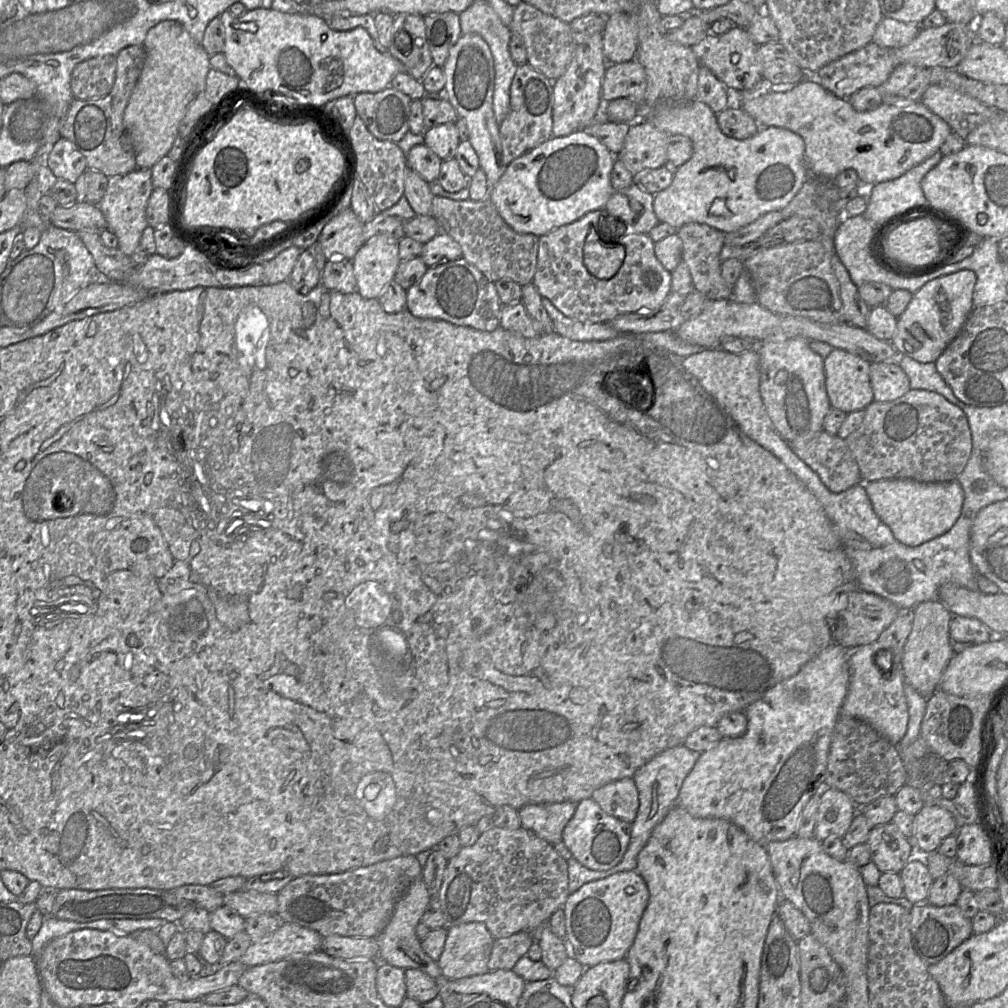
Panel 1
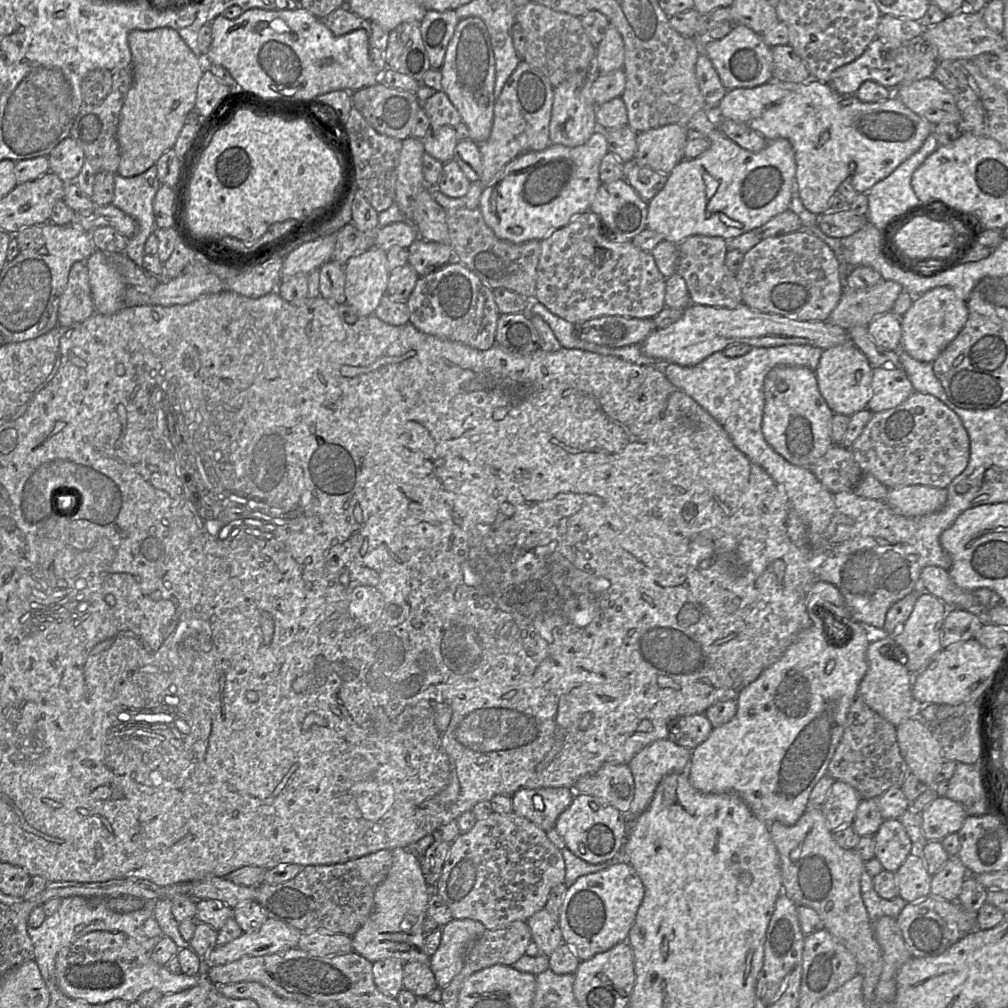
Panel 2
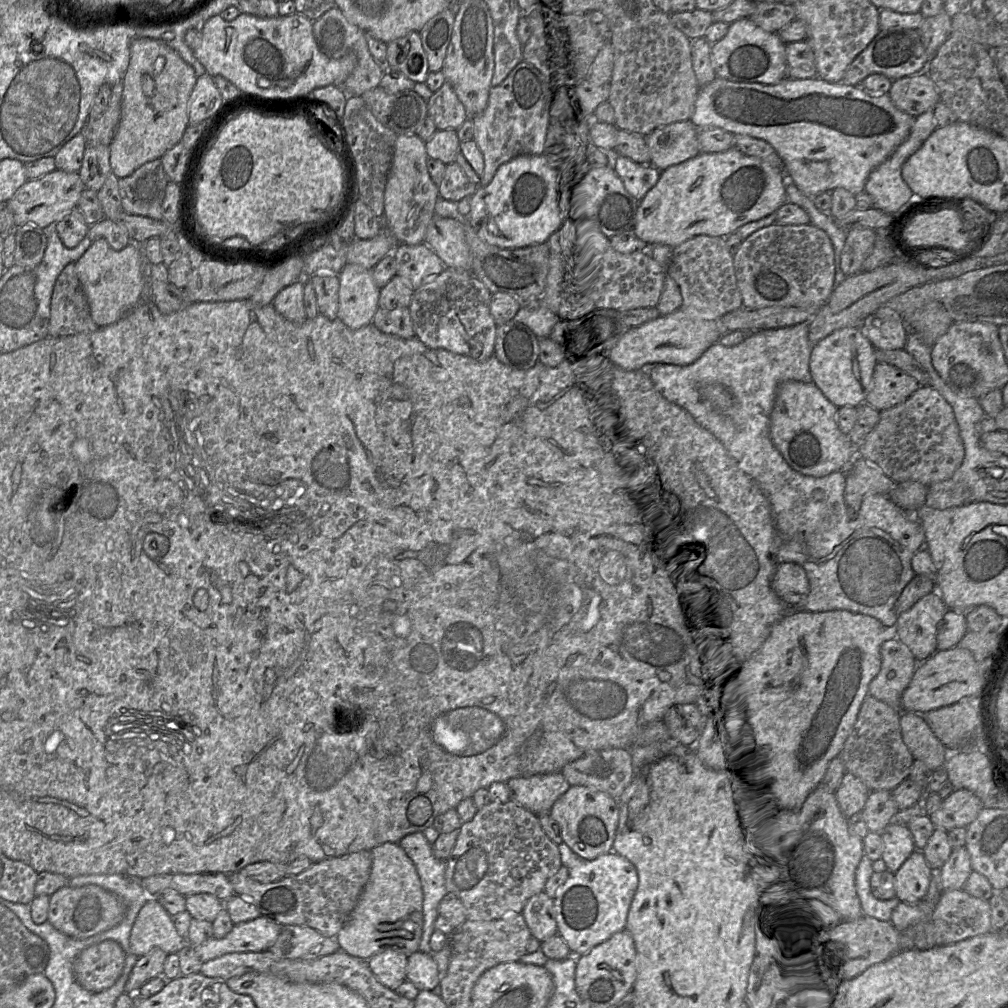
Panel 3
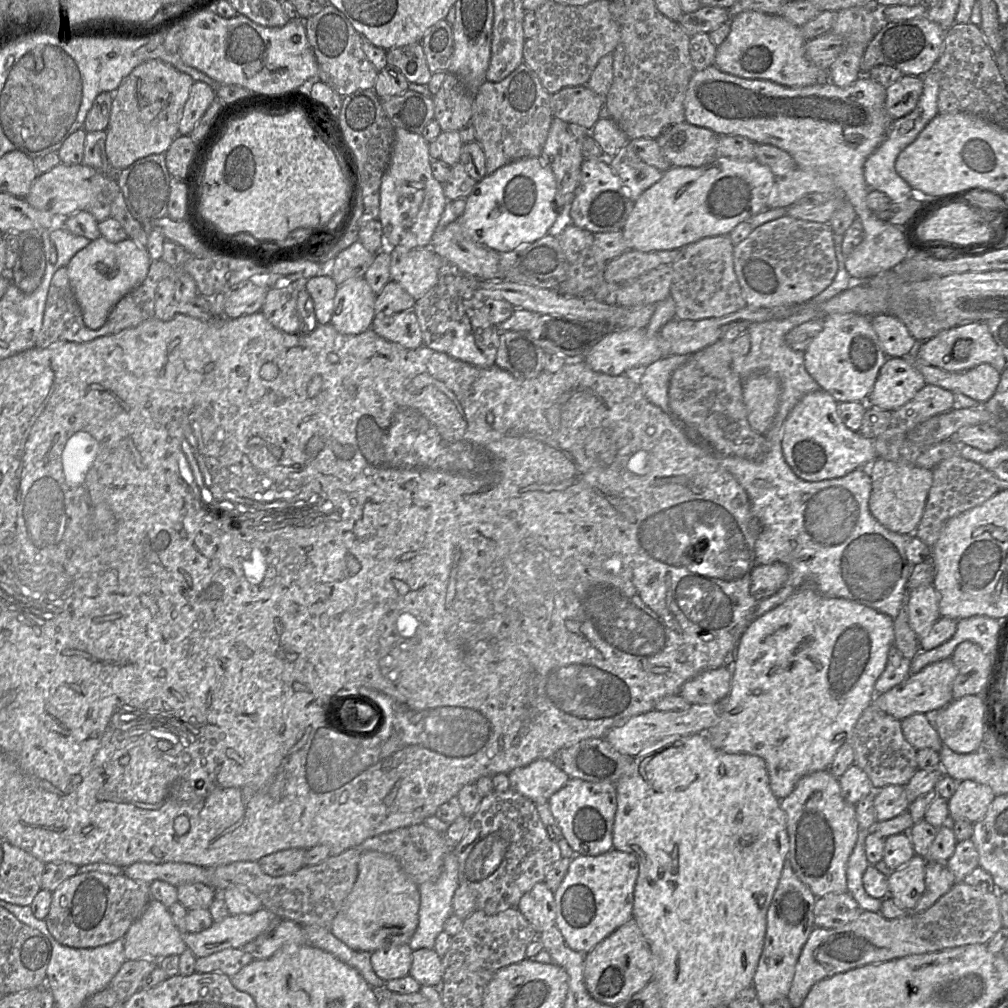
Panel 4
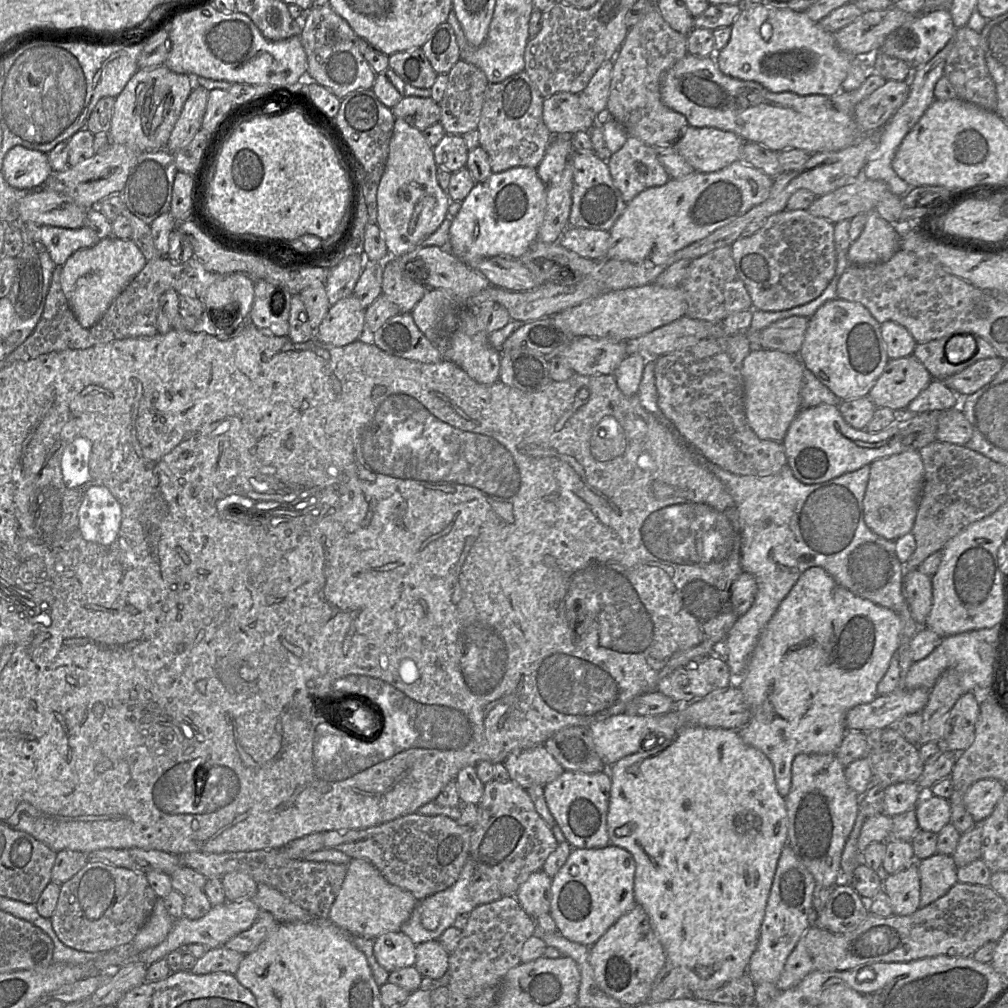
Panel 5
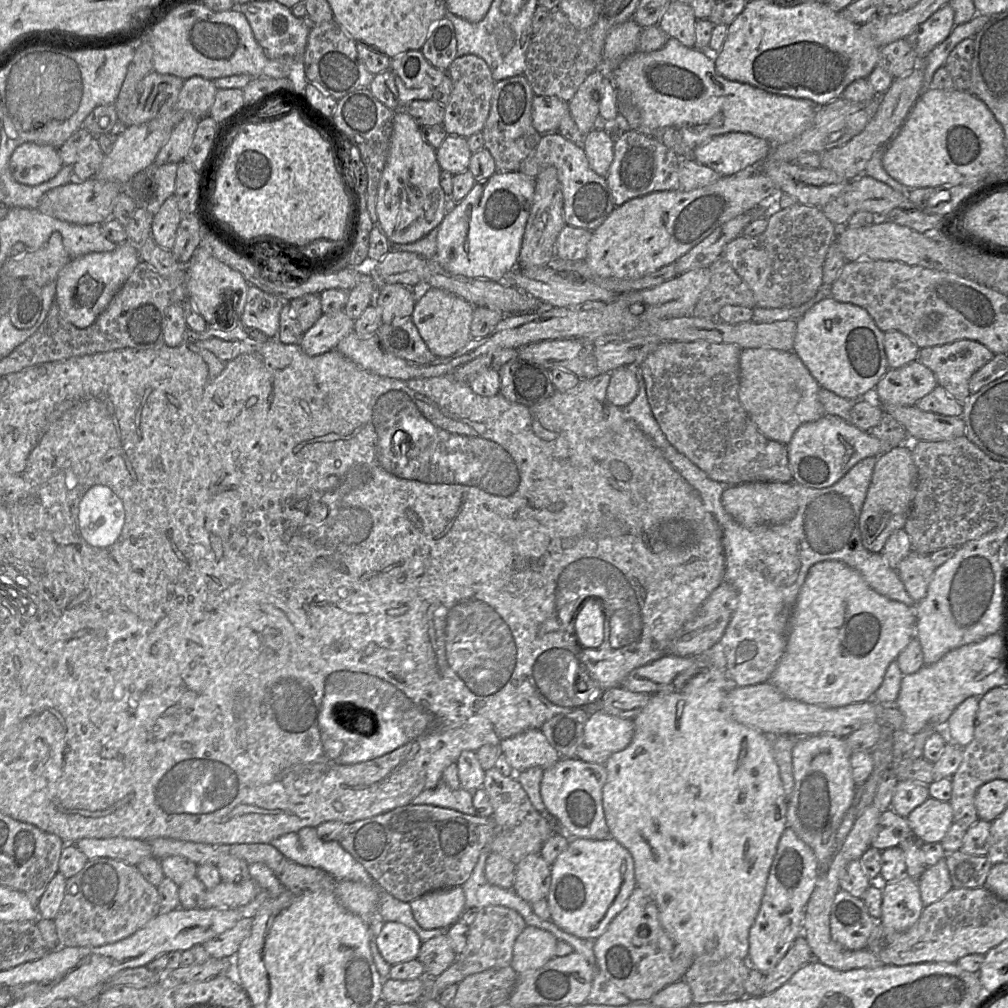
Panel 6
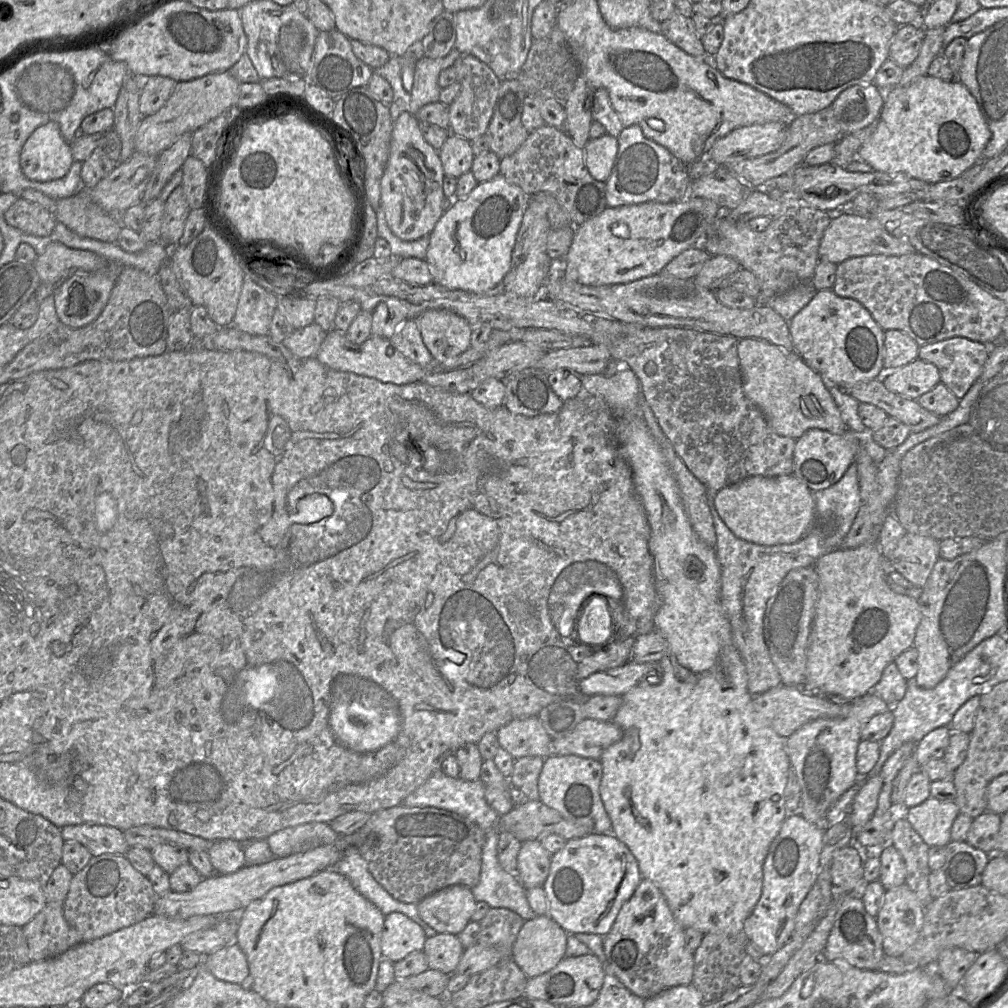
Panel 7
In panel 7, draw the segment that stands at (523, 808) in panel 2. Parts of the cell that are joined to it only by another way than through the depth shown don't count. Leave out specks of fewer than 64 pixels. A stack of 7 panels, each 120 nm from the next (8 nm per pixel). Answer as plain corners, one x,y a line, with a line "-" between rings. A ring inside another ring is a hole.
538,716
514,719
496,732
498,744
514,759
551,755
551,738

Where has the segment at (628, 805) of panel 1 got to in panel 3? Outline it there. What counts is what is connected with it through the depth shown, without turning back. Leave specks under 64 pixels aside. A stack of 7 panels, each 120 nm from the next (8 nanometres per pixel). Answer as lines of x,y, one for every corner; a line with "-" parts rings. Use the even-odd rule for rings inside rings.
626,748
589,752
565,764
561,773
570,786
587,786
617,800
635,776
630,750

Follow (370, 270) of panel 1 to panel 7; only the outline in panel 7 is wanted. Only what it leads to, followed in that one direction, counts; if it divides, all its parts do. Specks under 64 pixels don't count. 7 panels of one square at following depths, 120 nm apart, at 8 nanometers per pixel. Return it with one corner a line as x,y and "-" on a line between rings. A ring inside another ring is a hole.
312,323
302,329
294,330
282,344
295,357
308,359
315,357
327,333
318,324

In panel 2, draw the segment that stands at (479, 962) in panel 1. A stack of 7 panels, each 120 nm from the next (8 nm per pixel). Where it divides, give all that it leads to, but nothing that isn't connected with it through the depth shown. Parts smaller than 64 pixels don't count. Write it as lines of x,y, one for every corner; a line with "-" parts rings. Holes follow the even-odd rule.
452,919
442,928
440,945
430,956
430,968
440,988
447,986
461,971
470,944
486,930
472,919

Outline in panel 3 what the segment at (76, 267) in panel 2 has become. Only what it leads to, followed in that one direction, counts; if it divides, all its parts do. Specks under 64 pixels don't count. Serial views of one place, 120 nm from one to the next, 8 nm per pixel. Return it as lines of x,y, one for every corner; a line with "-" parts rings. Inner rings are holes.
69,263
53,287
47,337
92,333
100,329
102,327
91,318
87,298
75,271
75,263

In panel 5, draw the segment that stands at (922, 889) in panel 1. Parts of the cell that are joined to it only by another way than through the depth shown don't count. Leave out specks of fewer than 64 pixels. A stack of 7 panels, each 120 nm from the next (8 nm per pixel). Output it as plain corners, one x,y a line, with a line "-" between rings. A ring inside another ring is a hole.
917,862
890,874
883,881
893,915
908,916
920,909
920,875

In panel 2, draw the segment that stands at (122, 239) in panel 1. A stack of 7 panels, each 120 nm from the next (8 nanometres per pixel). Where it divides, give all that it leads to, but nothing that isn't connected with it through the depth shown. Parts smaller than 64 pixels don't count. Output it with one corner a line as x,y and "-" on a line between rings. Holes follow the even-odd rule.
156,165
133,177
114,175
112,205
131,216
138,225
137,234
127,239
124,250
125,255
138,266
142,265
146,240
156,231
153,201
160,186

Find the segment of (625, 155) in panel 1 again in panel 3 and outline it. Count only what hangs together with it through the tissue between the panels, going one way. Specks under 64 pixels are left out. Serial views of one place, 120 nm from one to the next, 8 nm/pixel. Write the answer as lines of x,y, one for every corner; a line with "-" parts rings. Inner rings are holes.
685,120
658,127
644,136
650,165
663,171
699,155
698,132
690,120

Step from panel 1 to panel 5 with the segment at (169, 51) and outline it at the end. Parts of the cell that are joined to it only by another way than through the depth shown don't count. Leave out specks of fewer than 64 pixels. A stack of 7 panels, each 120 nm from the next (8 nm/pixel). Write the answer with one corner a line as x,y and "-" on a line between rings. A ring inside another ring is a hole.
166,65
138,69
115,98
109,130
111,142
139,151
166,148
171,131
194,87
191,76
173,72

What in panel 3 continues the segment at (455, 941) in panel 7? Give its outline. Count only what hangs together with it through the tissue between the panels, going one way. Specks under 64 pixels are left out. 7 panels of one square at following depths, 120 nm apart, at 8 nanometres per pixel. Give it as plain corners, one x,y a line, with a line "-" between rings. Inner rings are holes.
417,951
408,956
406,980
412,982
418,990
431,991
440,984
442,975
432,953

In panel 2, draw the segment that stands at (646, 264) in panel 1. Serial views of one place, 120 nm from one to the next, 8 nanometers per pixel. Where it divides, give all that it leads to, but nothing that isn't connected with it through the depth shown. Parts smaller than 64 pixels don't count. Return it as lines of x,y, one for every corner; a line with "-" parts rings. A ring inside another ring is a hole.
586,211
577,215
567,225
552,231
540,242
534,300
566,321
576,324
608,315
654,318
665,308
666,278
659,271
652,253
637,248
631,241
611,240
595,213
-
597,248
604,248
609,252
609,258
601,266
593,263

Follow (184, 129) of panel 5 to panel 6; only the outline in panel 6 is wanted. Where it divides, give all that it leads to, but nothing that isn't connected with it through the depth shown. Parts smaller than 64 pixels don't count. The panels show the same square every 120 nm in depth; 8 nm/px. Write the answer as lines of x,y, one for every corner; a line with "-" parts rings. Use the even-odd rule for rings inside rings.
186,114
183,119
175,126
168,141
160,149
154,164
164,165
168,163
182,162
193,141
201,117

